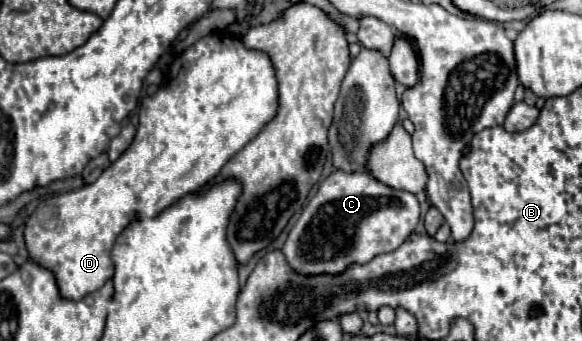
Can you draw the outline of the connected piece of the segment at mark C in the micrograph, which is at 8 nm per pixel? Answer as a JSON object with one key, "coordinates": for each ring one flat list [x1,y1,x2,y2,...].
{"coordinates":[[335,170,321,182,317,194,303,208,299,220,295,222,295,226,287,236,283,254,287,256,287,262,301,274,339,274,349,264,355,262,365,264,377,254,397,250,415,230,417,222,419,222,419,202,415,194,383,186,379,180,371,178,371,174,361,172,345,174,341,170]]}

